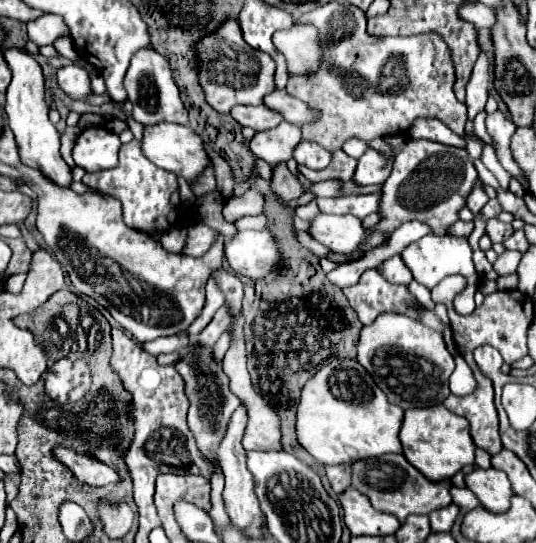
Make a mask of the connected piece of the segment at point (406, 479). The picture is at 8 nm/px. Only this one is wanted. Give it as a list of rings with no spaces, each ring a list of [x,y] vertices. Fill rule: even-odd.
[[[386,453],[380,457],[362,459],[352,465],[352,487],[362,491],[372,507],[382,513],[390,513],[396,519],[404,521],[406,515],[418,513],[426,515],[434,509],[440,509],[452,501],[450,497],[450,481],[430,481],[418,469],[414,469],[402,453]]]

